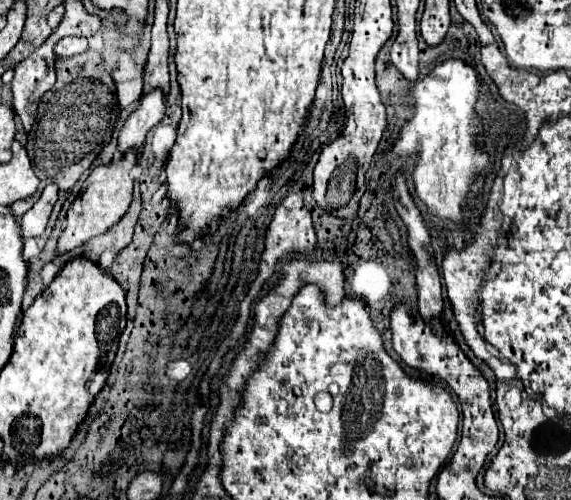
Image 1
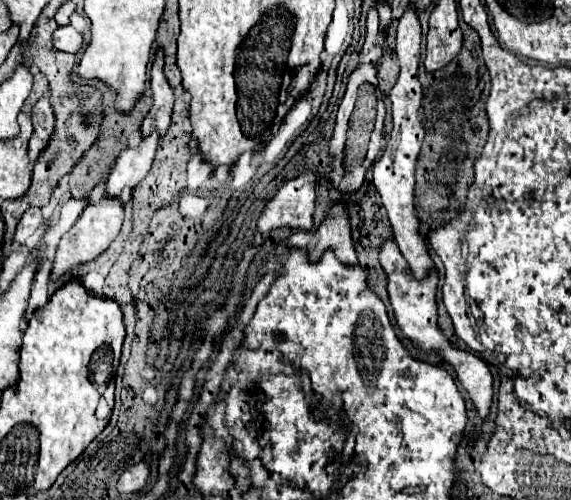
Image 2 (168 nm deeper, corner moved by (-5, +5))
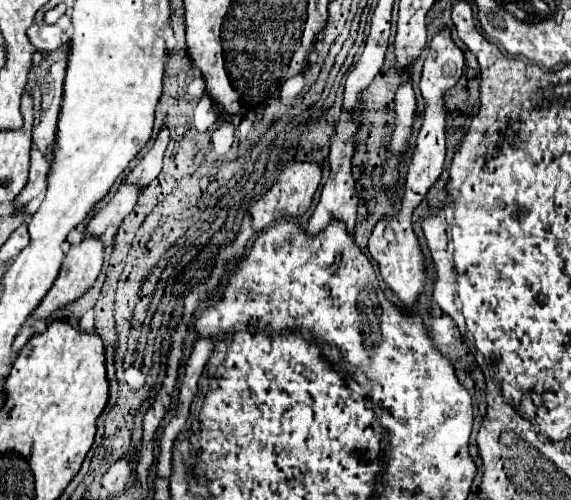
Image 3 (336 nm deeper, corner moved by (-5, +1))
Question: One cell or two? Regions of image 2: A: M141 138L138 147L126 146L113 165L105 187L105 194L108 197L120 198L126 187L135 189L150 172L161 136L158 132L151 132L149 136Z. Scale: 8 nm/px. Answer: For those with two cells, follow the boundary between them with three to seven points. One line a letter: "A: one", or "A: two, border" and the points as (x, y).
A: one

